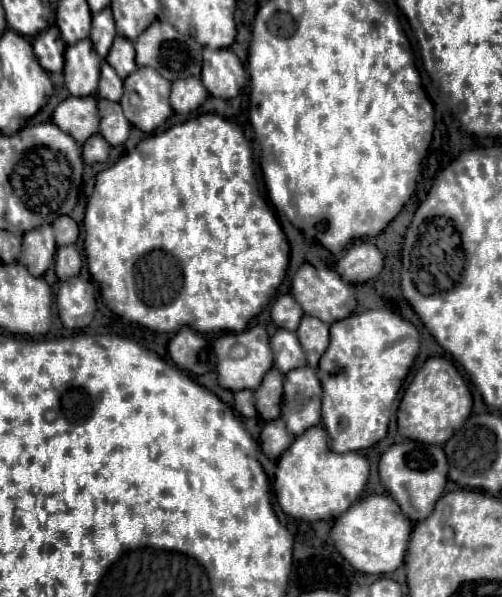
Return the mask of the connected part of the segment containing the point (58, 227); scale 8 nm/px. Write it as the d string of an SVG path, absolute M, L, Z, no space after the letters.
M59 216L53 222L53 230L55 230L55 238L57 238L57 246L67 246L67 244L75 244L79 238L79 226L73 218L69 216Z

